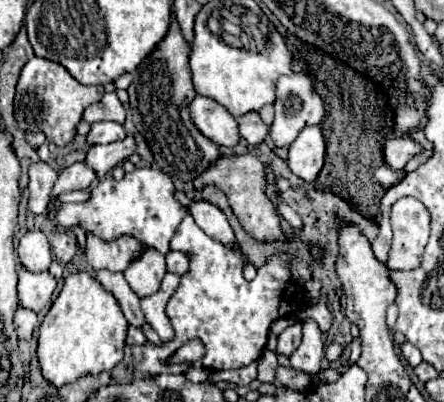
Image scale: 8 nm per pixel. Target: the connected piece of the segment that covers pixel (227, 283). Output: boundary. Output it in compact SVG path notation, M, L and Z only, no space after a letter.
M187 215L177 227L170 249L193 255L189 261L189 271L181 277L181 285L167 305L167 313L175 329L175 339L165 343L163 347L155 347L153 343L145 347L133 345L135 369L149 375L185 373L185 363L167 363L167 359L193 339L199 339L205 345L201 367L209 371L239 369L249 365L251 361L257 361L267 345L269 327L275 319L287 315L285 297L291 293L303 297L303 291L295 285L295 279L291 275L293 255L281 251L267 257L265 265L257 269L257 277L253 281L245 281L241 253L209 237L203 229L197 227L191 215Z

